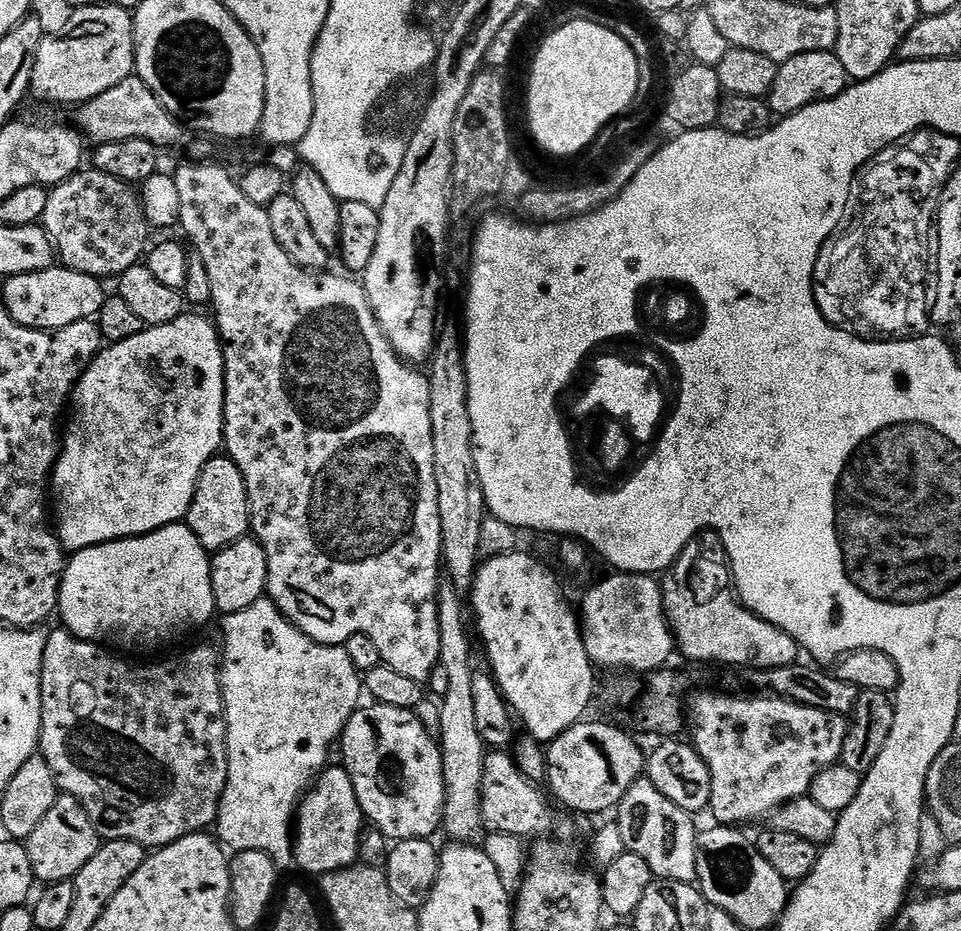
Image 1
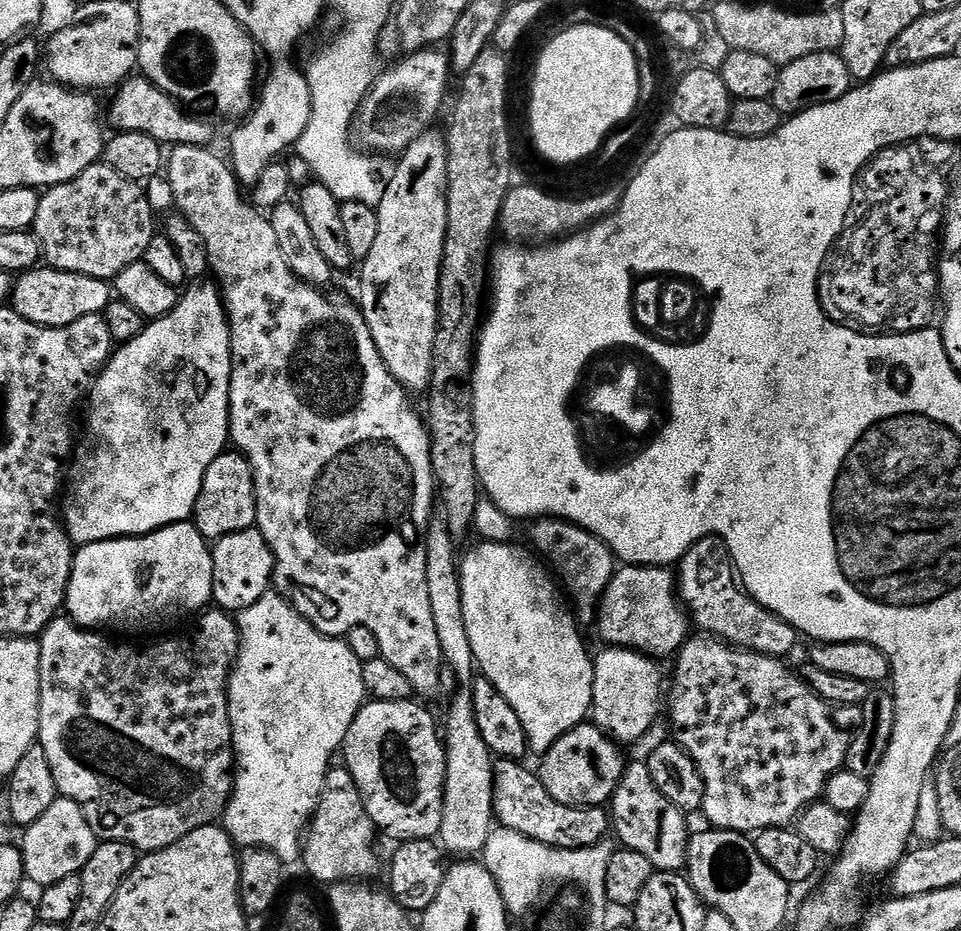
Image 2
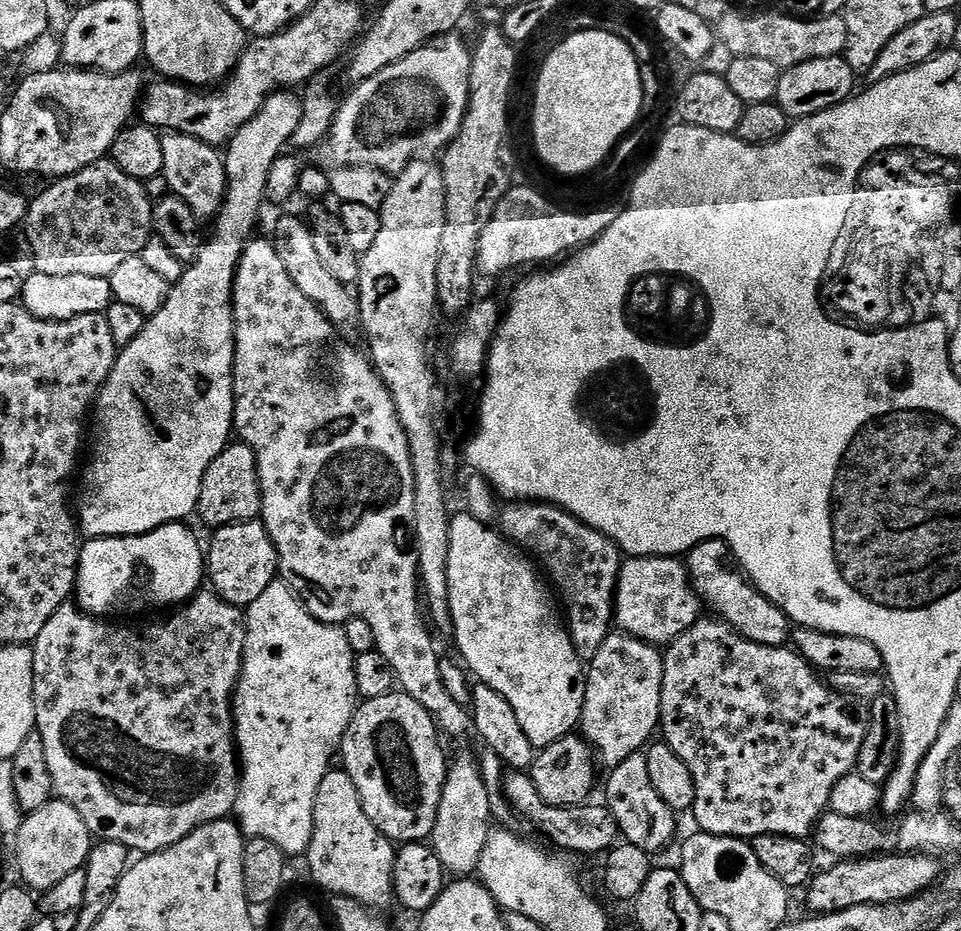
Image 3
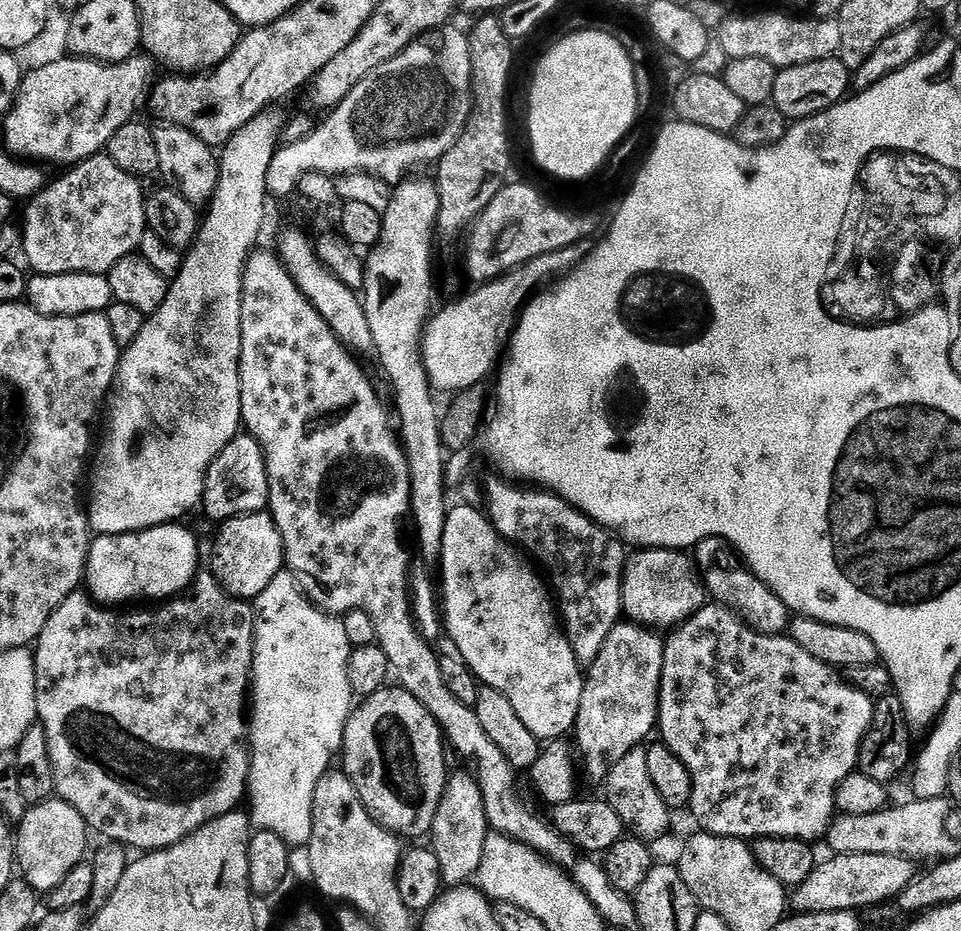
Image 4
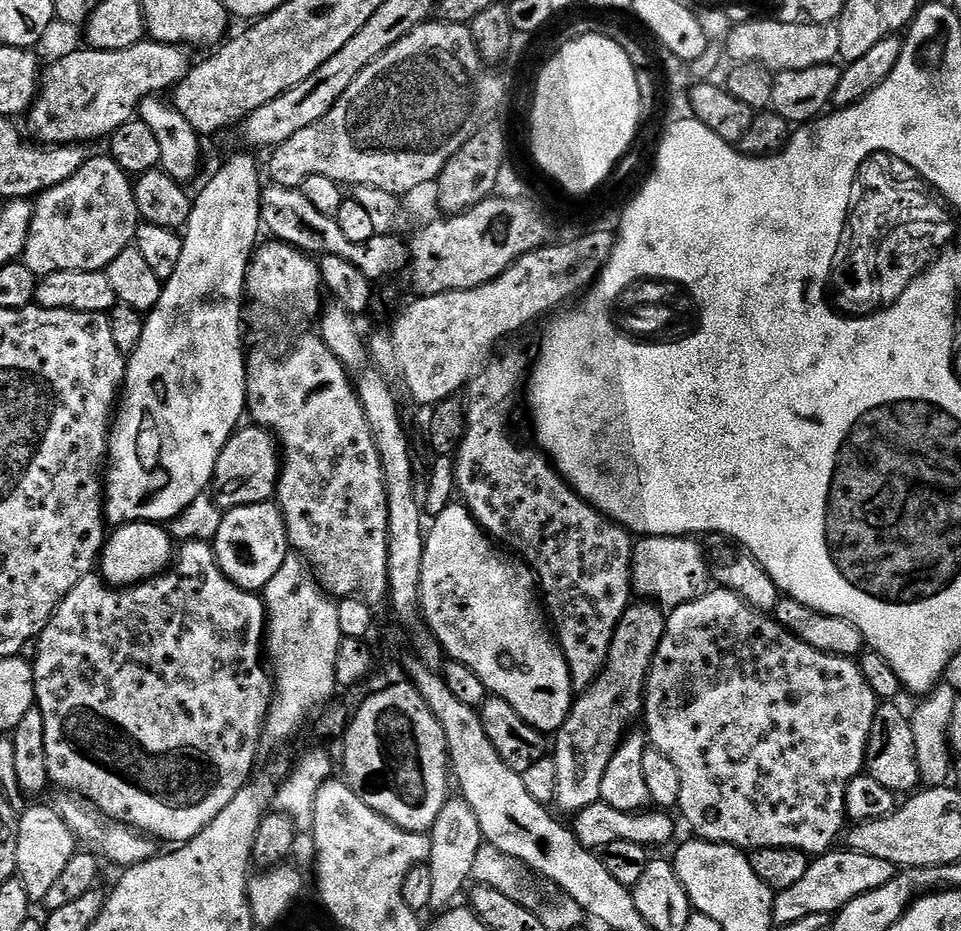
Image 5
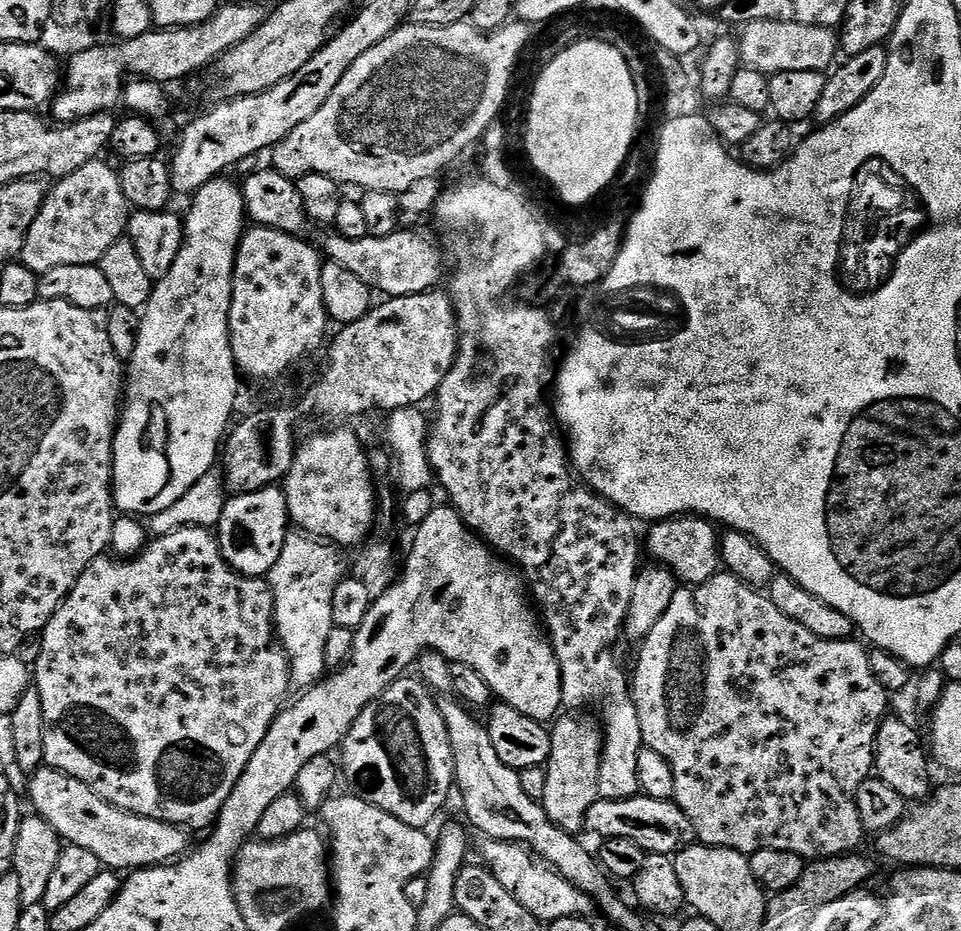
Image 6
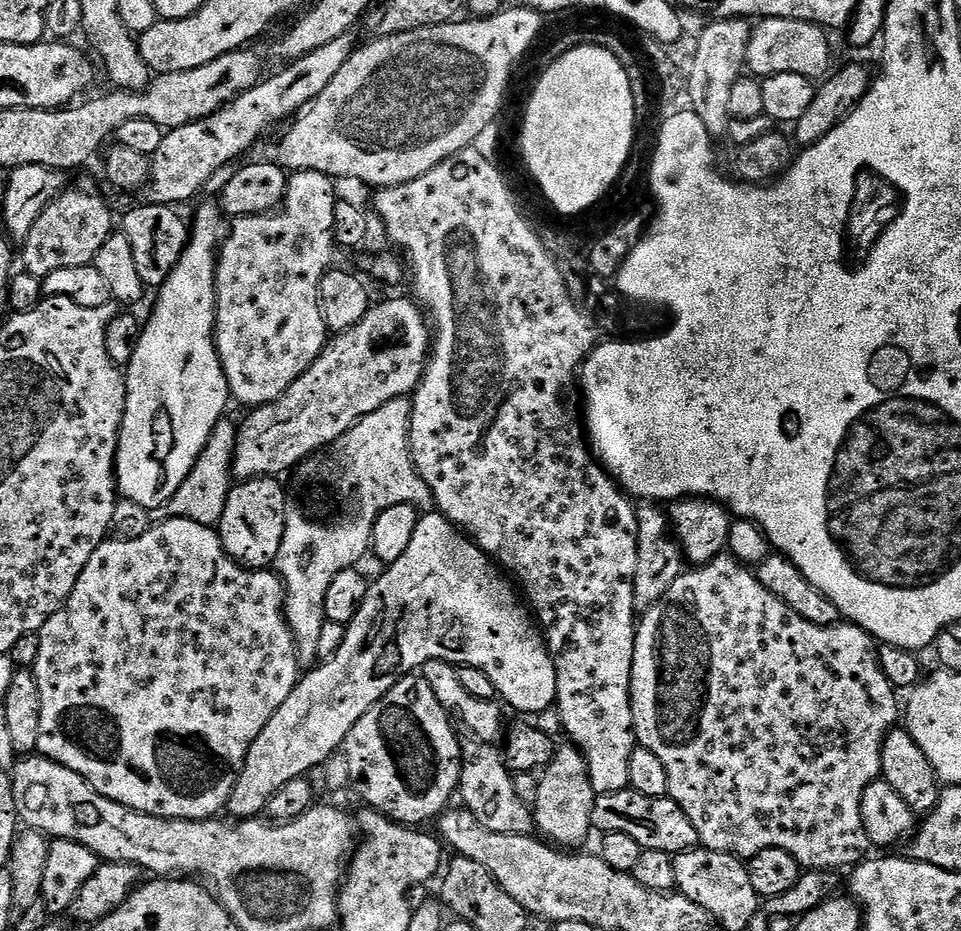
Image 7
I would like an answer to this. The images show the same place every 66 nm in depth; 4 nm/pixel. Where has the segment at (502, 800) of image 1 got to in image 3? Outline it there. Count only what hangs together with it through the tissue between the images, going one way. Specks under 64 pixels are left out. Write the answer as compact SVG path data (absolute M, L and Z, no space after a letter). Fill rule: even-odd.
M524 770L509 771L504 777L502 791L510 802L513 813L519 819L521 816L522 819L529 820L546 839L553 840L558 846L556 848L563 850L565 853L581 852L584 856L596 856L599 852L601 854L607 853L617 843L616 819L612 809L603 803L600 803L600 805L585 802L575 804L569 808L550 806L546 802L542 802L531 775ZM562 848L565 848L565 850Z

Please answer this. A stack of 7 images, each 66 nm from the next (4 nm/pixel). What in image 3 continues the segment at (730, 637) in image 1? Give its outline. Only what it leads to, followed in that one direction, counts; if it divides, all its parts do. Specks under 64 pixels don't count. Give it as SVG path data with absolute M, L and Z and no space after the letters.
M707 543L697 544L686 556L692 584L695 586L701 601L707 607L709 604L716 611L713 613L725 624L735 628L746 638L750 638L752 642L758 642L764 646L785 647L794 631L794 625L787 614L776 606L770 598L766 598L760 593L747 576L739 571L736 573L724 568L723 562L716 560L715 554L708 548L711 547Z

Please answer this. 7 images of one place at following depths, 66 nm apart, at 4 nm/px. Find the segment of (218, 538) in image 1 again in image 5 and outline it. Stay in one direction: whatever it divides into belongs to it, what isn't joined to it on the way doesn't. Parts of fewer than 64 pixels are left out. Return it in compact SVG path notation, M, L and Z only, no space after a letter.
M241 427L233 432L222 454L218 454L210 495L221 510L266 503L275 497L276 482L280 479L282 453L276 443L276 437L267 428L251 427Z

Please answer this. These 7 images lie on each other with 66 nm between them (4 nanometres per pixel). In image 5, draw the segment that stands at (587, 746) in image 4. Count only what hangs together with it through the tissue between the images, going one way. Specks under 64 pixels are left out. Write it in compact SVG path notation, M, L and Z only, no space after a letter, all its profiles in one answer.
M632 602L622 614L620 624L614 630L614 638L610 642L608 657L604 668L600 671L596 681L587 685L584 692L572 701L572 709L568 711L566 722L554 733L556 753L551 757L556 767L556 798L555 807L562 811L575 814L586 810L586 806L601 803L602 777L606 774L606 766L610 766L610 758L614 754L620 741L633 727L632 724L641 719L644 710L644 686L648 682L648 671L652 665L652 658L656 653L658 642L666 630L666 612L655 602Z

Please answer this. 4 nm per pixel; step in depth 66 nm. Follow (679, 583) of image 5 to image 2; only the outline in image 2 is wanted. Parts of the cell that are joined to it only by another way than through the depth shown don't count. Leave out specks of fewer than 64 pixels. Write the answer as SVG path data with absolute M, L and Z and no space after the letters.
M630 564L617 567L611 582L608 583L608 588L600 598L594 628L595 631L600 631L601 638L605 640L603 643L613 648L632 648L634 651L642 653L643 656L651 656L653 658L661 658L660 656L668 656L668 658L675 657L680 647L690 638L690 631L688 632L688 628L690 629L690 613L687 607L678 599L678 580L674 575L673 569L668 566L650 566L649 564Z

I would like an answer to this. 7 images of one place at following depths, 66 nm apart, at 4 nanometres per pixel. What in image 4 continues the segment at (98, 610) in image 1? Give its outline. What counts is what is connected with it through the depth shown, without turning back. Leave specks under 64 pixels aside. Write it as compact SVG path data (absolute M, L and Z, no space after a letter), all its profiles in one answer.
M180 522L159 524L121 536L97 535L88 551L86 588L101 606L128 606L131 600L162 602L179 595L195 579L200 552L191 532Z

